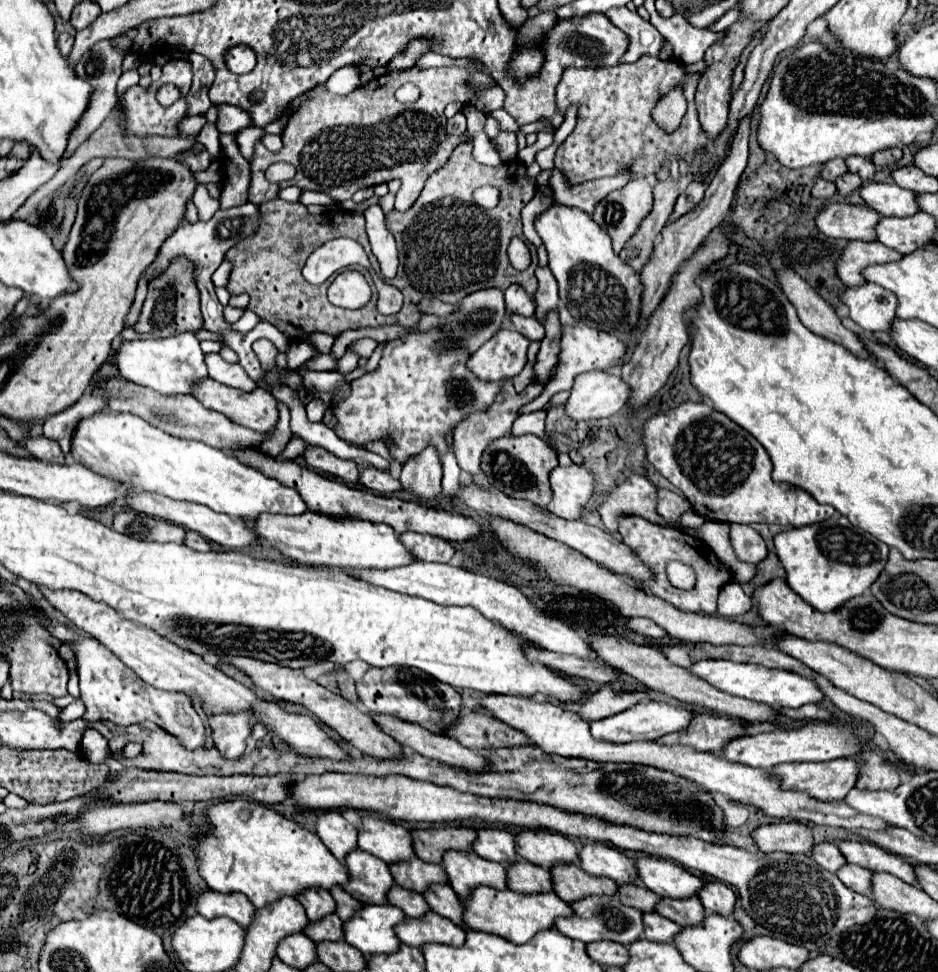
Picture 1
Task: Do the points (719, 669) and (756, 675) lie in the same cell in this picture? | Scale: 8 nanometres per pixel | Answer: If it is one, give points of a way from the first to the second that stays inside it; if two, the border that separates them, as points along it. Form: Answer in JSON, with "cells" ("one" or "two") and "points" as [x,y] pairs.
{"cells":"one","points":[[737,673]]}

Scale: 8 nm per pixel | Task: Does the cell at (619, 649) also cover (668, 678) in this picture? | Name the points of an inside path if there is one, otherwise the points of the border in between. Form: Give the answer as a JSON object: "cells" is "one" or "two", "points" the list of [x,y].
{"cells":"one","points":[[665,678]]}

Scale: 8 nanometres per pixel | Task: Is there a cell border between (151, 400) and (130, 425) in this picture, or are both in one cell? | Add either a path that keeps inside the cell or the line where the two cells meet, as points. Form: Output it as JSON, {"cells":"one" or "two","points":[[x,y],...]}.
{"cells":"two","points":[[109,409],[109,411],[139,416],[142,420],[148,421],[152,426],[172,436],[176,436],[176,438],[203,442],[215,448]]}

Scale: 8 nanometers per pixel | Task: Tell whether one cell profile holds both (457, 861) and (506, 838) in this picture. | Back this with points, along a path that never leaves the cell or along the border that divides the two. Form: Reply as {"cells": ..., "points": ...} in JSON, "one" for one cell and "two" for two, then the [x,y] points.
{"cells":"two","points":[[472,849],[474,852],[476,852],[478,856],[481,856],[483,859],[491,860],[492,862],[497,862],[498,864],[503,864],[506,866]]}

